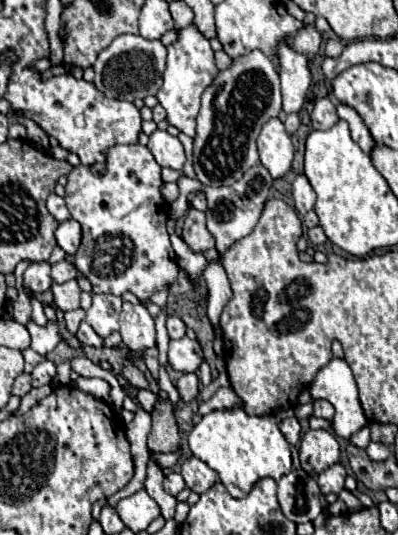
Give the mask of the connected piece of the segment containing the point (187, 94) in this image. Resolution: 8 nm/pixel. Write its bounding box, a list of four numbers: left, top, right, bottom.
[158,25,218,137]

